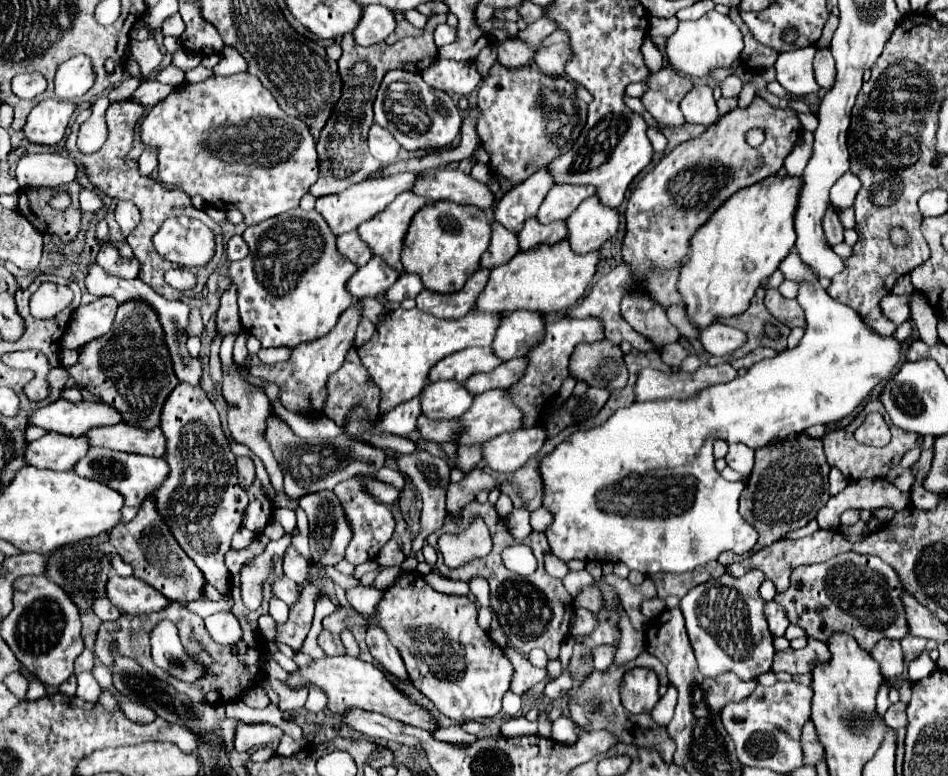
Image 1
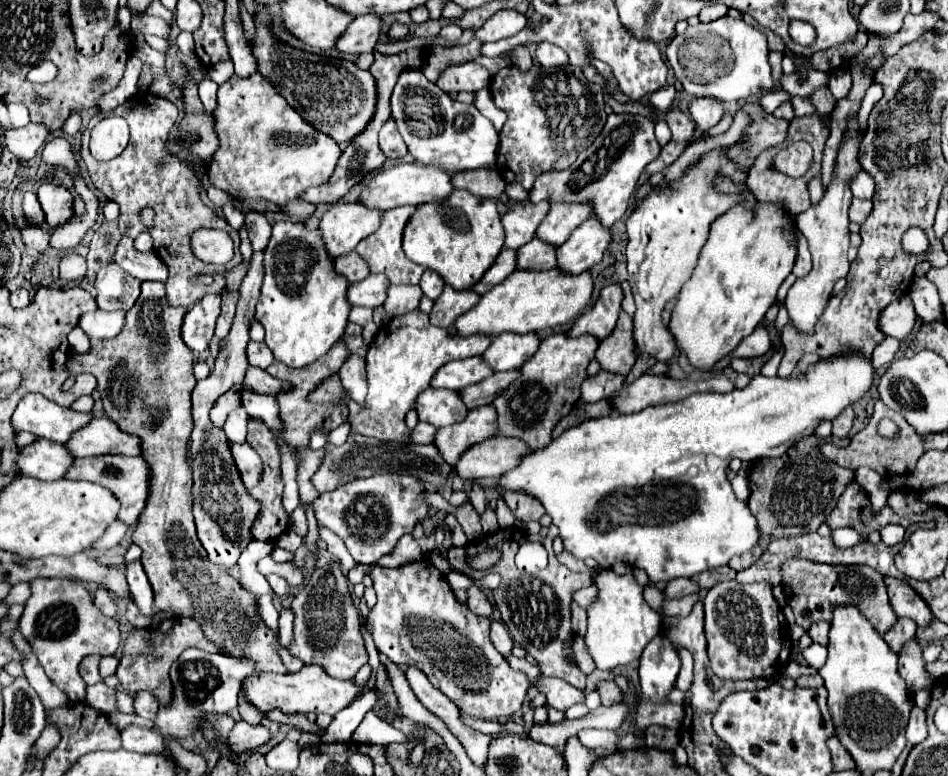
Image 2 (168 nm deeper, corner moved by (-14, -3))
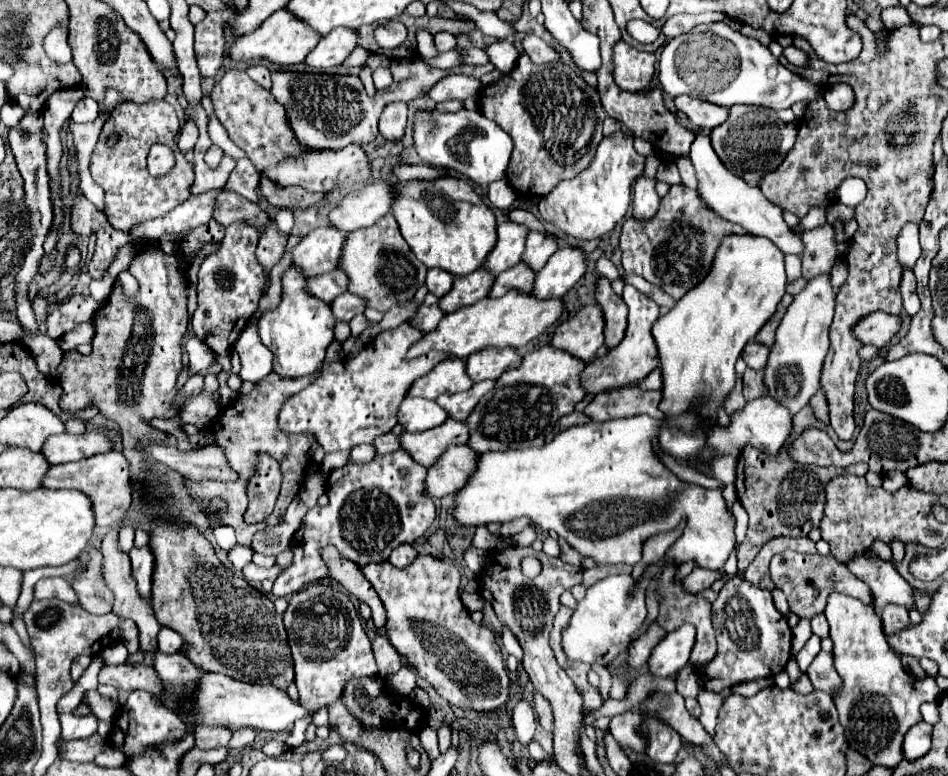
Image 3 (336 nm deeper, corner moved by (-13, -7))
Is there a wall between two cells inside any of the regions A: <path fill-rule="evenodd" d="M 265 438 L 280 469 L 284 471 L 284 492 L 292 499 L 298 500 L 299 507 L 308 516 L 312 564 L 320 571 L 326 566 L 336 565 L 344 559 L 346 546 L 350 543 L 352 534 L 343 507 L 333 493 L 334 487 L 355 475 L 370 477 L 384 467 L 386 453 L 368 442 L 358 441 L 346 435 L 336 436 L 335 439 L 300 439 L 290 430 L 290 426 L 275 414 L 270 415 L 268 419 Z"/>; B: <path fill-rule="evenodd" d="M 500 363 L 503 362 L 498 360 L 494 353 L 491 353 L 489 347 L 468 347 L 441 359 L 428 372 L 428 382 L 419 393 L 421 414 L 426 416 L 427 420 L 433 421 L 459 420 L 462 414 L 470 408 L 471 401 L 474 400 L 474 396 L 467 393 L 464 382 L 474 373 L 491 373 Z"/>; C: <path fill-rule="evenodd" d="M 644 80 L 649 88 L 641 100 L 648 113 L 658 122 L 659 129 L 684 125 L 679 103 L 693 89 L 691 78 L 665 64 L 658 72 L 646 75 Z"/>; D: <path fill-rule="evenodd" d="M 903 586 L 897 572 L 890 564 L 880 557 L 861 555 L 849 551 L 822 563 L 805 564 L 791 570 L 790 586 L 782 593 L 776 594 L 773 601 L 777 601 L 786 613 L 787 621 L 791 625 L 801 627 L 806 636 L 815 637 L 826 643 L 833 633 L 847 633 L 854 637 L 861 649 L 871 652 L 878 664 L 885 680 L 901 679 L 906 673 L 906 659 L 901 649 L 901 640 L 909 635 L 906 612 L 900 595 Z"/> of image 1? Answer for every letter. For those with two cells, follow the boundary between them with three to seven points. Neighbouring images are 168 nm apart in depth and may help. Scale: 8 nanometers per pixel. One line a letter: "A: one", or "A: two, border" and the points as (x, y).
A: two, border (332, 491), (311, 492), (297, 499)
B: two, border (428, 381), (451, 379), (463, 383)
C: one
D: two, border (899, 641), (883, 637), (873, 647), (872, 652)

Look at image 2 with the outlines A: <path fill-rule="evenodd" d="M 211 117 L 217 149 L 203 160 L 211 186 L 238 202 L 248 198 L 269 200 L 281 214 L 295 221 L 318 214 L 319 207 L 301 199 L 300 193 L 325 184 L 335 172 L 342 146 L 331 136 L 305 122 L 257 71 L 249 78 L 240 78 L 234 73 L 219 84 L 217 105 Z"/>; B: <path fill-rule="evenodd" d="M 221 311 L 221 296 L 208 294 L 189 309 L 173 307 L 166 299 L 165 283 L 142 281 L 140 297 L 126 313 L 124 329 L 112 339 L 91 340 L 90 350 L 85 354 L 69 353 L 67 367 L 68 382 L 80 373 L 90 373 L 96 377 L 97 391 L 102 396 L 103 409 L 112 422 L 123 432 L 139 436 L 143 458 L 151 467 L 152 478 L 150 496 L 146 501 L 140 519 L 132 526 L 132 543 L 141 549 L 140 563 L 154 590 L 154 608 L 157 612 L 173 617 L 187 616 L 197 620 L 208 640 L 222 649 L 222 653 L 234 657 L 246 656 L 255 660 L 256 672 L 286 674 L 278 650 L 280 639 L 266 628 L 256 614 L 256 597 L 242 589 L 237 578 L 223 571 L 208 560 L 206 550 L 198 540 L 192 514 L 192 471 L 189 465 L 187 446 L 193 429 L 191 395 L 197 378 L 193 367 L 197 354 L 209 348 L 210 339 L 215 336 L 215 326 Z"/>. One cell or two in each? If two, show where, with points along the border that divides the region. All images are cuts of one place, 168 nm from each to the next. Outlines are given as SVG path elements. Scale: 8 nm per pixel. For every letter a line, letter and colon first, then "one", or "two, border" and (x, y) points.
A: one
B: two, border (187, 309), (180, 326), (180, 334), (181, 339), (196, 354)

